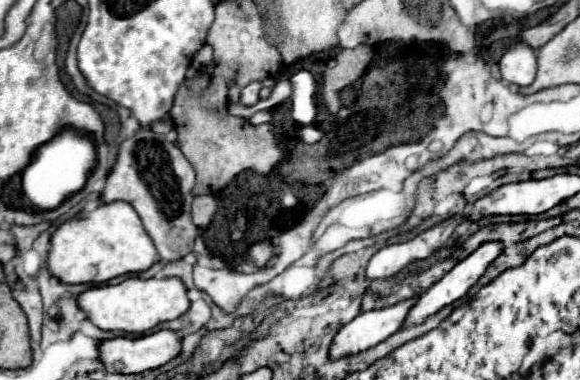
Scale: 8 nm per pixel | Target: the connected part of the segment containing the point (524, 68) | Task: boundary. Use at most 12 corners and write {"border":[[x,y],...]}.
{"border":[[516,42],[500,58],[502,78],[528,86],[536,50]]}

